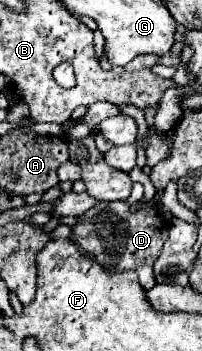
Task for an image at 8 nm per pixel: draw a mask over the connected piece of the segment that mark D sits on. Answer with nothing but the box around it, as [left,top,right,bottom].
[70,202,168,290]

